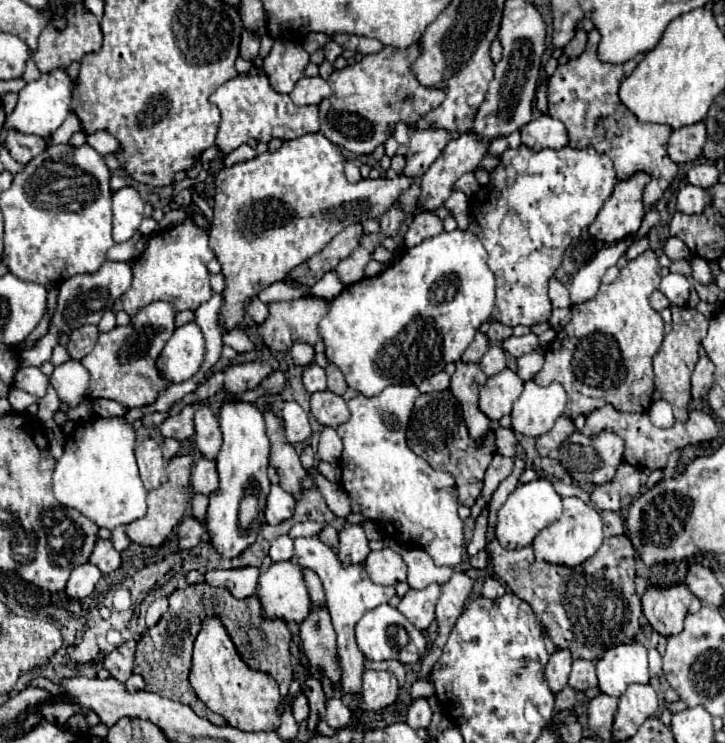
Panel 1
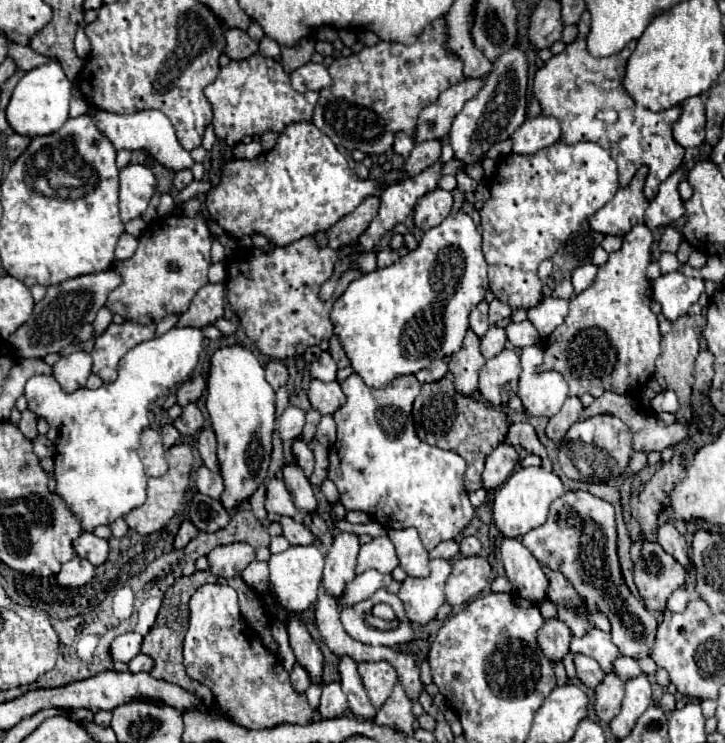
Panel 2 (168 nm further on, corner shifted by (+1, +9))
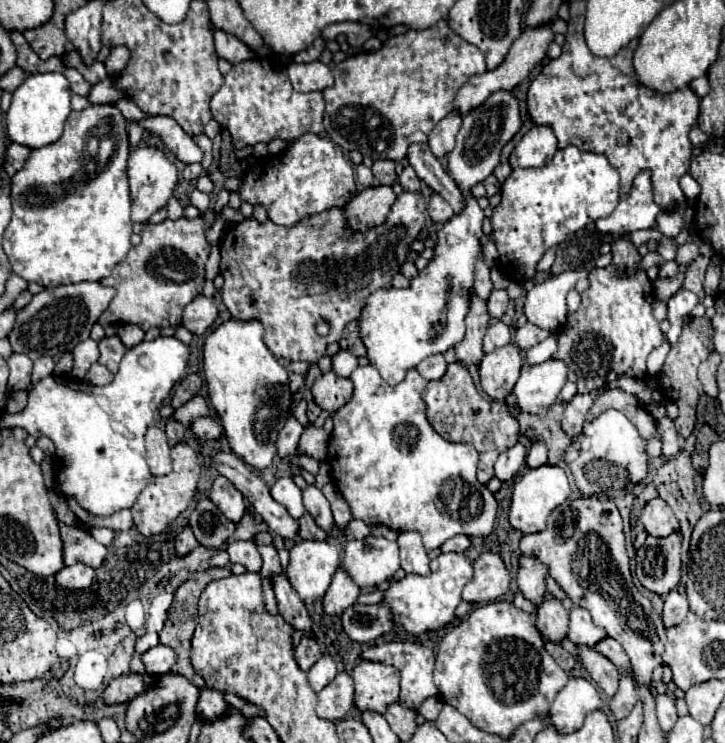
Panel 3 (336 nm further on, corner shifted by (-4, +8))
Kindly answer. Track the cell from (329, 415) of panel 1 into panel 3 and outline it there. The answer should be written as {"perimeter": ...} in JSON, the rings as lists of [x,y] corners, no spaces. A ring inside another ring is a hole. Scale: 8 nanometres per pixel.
{"perimeter":[[[332,371],[322,373],[312,385],[312,395],[316,405],[320,405],[328,413],[334,413],[352,397],[352,381],[338,377]]]}

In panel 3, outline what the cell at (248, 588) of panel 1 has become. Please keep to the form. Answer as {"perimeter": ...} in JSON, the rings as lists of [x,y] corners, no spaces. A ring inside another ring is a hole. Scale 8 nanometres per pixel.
{"perimeter":[[[234,541],[226,547],[226,551],[230,555],[230,563],[240,563],[252,573],[256,573],[262,567],[262,559],[256,551],[254,541]]]}

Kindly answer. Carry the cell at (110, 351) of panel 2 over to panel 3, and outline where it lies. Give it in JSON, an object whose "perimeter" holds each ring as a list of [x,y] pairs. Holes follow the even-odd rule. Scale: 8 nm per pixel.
{"perimeter":[[[118,335],[104,337],[100,341],[100,359],[98,359],[98,363],[102,363],[108,371],[116,373],[118,365],[120,365],[120,359],[124,357],[126,351],[128,351],[128,347],[120,341]]]}

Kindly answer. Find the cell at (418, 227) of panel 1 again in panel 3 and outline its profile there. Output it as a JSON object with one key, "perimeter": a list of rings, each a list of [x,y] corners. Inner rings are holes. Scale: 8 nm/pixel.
{"perimeter":[[[432,195],[430,205],[428,205],[428,215],[430,215],[430,219],[436,221],[436,223],[446,223],[446,221],[454,215],[454,211],[452,211],[450,205],[446,203],[446,199],[442,199],[440,195]]]}

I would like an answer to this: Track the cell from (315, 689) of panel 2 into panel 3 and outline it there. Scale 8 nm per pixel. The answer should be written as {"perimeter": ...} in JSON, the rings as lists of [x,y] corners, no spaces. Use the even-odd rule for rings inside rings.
{"perimeter":[[[324,655],[324,657],[320,657],[316,663],[314,663],[314,667],[308,671],[308,683],[310,683],[310,687],[316,691],[316,693],[320,693],[334,677],[336,677],[336,663],[332,661],[332,657],[330,655]]]}

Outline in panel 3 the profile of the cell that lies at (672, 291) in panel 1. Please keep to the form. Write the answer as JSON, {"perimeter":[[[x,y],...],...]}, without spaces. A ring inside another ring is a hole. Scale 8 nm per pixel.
{"perimeter":[[[678,289],[670,299],[668,299],[668,321],[670,321],[670,331],[666,333],[670,343],[676,343],[682,331],[684,319],[692,313],[694,305],[698,303],[698,295],[694,295],[688,289]]]}

